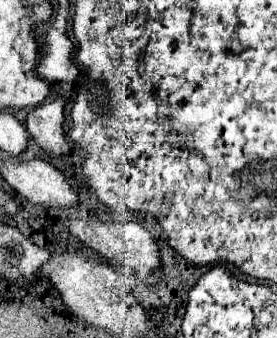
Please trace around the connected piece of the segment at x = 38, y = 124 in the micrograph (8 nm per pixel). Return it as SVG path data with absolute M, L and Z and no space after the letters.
M52 100L38 104L26 118L26 130L36 140L40 148L44 148L52 156L60 156L68 152L68 142L62 130L64 124L64 102Z

